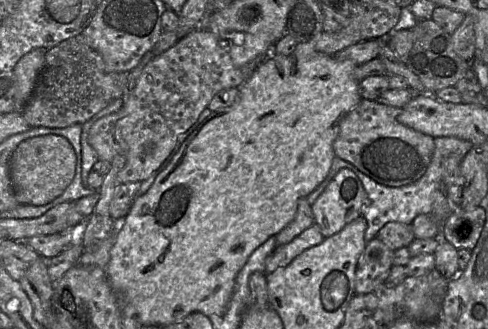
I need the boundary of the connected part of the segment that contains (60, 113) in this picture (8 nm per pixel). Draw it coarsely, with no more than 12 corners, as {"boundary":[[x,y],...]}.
{"boundary":[[82,34],[46,50],[23,116],[83,124],[122,97]]}

